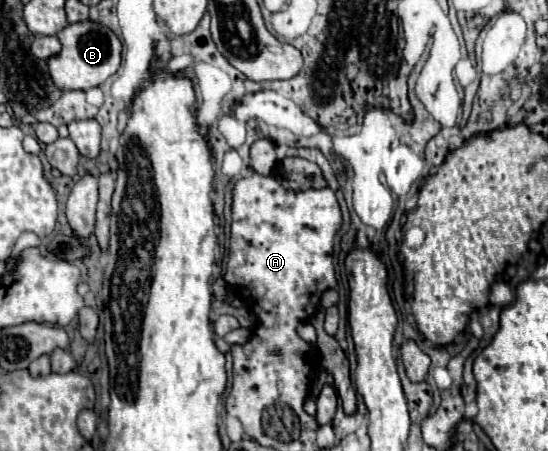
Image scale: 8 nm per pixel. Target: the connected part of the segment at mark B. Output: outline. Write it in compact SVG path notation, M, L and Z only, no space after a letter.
M94 21L66 25L58 33L58 39L62 43L62 51L48 59L48 69L50 69L50 77L54 79L54 85L62 91L70 91L70 89L86 91L90 87L98 87L120 67L122 43L104 25L98 25Z

